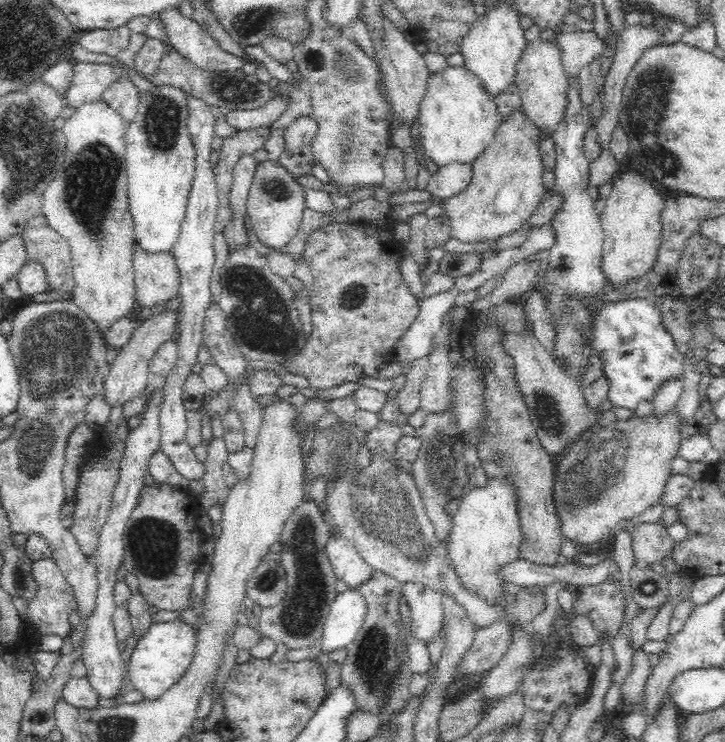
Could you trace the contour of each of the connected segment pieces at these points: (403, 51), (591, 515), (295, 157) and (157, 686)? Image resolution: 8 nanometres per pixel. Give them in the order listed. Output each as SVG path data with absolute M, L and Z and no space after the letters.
M387 18L383 21L385 25L384 44L378 41L376 33L372 29L368 29L370 36L373 38L374 45L378 51L378 59L380 69L383 74L385 85L391 102L393 102L393 109L395 114L400 117L401 122L411 125L411 123L418 124L419 104L422 100L423 94L427 89L427 82L430 75L426 64L424 63L423 55L414 49L414 45L404 37L404 34L395 28Z
M672 410L670 414L666 416L653 416L650 415L645 419L637 419L632 415L631 418L624 421L614 422L601 422L590 429L586 429L583 433L577 436L577 439L566 446L564 452L558 456L554 461L554 476L552 476L552 499L554 499L554 509L556 509L556 515L560 520L560 533L562 533L562 540L569 540L577 549L580 550L593 550L597 542L601 539L608 537L609 533L624 520L629 520L634 516L640 515L646 508L654 506L662 500L662 494L665 492L665 485L670 478L671 459L678 455L677 450L681 442L680 428L681 422L677 419L675 410Z
M302 116L299 120L292 122L283 132L284 150L277 159L284 168L288 169L294 176L310 173L310 164L314 155L312 154L312 138L318 132L318 124L314 118Z
M180 620L152 624L139 636L127 661L127 679L131 688L142 692L144 697L155 699L168 690L171 684L186 670L193 655L195 628Z

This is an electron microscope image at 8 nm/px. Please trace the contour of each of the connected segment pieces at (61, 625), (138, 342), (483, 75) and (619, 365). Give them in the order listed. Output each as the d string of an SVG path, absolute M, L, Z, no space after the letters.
M52 557L35 560L32 564L32 575L38 582L38 592L36 592L35 600L28 606L28 619L25 628L29 639L33 644L36 644L38 637L46 633L58 634L64 638L73 630L68 621L70 613L78 608L70 583Z
M161 307L153 312L146 312L147 319L140 324L137 320L136 330L122 348L117 357L109 364L108 376L103 380L103 389L101 390L104 402L110 407L119 406L122 408L126 402L138 398L138 395L146 394L150 388L148 376L150 376L149 362L151 356L154 356L156 349L167 340L174 339L177 336L178 314L168 307Z
M504 3L495 5L498 5L496 10L488 9L486 15L478 18L460 46L464 68L480 79L490 98L506 92L512 84L515 84L516 68L527 46L514 7Z
M630 298L620 302L606 302L596 310L594 318L592 339L602 360L605 378L609 384L607 398L613 406L623 406L634 411L636 405L642 400L652 403L656 392L670 380L683 380L684 362L682 355L676 348L674 338L670 331L662 324L662 311L654 301L648 298Z

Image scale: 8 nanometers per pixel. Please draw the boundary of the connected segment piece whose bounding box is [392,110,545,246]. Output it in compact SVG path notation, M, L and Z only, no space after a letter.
M521 110L514 111L508 117L498 126L494 141L471 163L472 178L462 192L450 198L434 198L431 195L422 202L393 206L392 220L407 223L416 212L440 205L442 213L450 221L450 237L467 243L478 242L483 246L526 224L545 196L542 180L545 168L537 145L543 136Z

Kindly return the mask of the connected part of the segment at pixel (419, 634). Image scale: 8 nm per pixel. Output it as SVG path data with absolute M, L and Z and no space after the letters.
M407 582L399 587L408 609L412 636L428 644L437 634L443 618L443 599L439 592L420 583Z

